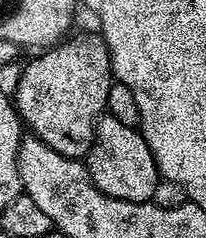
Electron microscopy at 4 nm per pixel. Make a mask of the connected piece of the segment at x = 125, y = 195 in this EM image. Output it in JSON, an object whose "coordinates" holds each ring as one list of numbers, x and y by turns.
{"coordinates":[[102,115,93,130,93,145,87,157,89,177,93,185,111,198,136,204,148,204,159,181,157,163,136,127,124,124,117,116]]}

